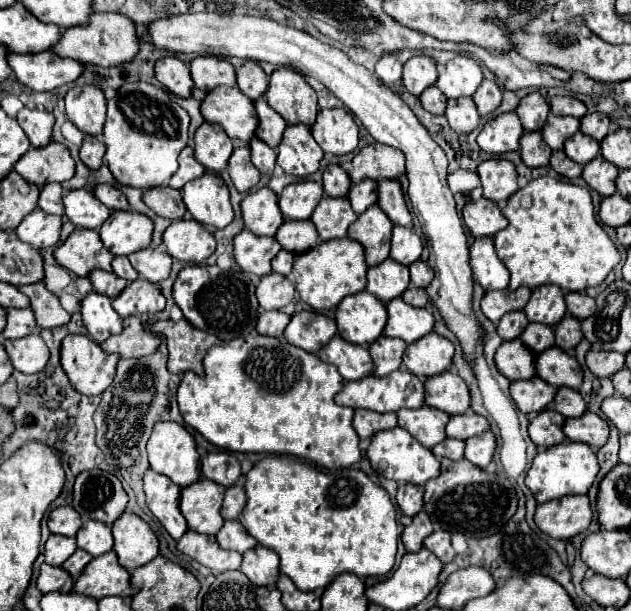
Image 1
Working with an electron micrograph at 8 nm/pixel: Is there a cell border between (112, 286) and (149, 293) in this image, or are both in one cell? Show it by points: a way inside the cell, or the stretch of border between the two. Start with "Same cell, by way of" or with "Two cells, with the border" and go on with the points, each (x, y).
Two cells, with the border (112, 299), (116, 298), (116, 296), (119, 296), (122, 293), (122, 290), (124, 290), (124, 288), (127, 286), (127, 283)

